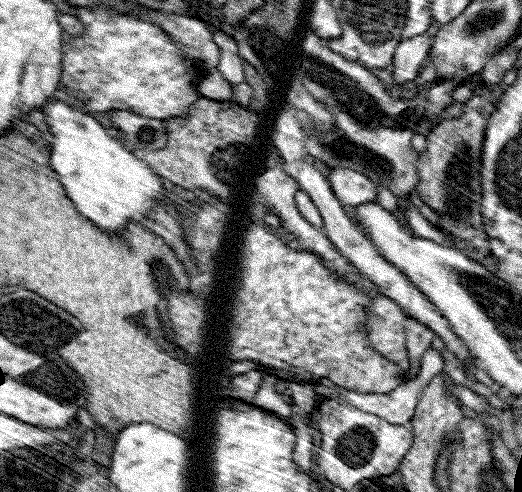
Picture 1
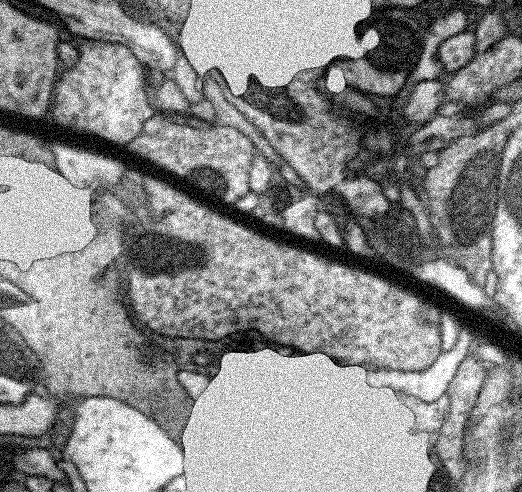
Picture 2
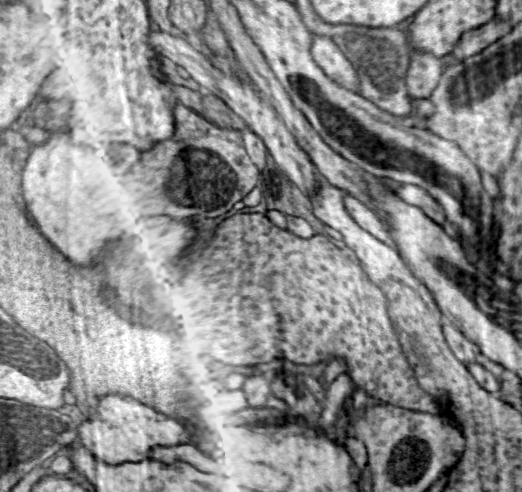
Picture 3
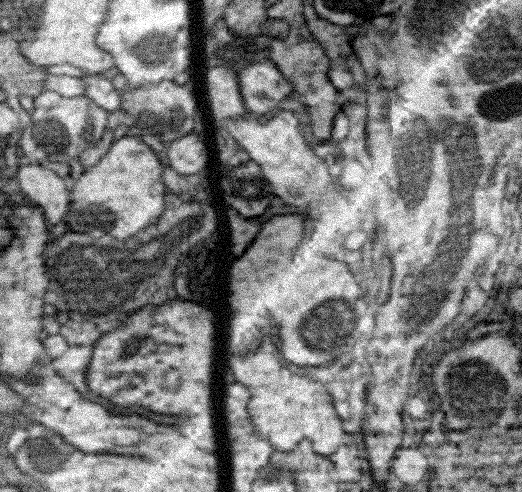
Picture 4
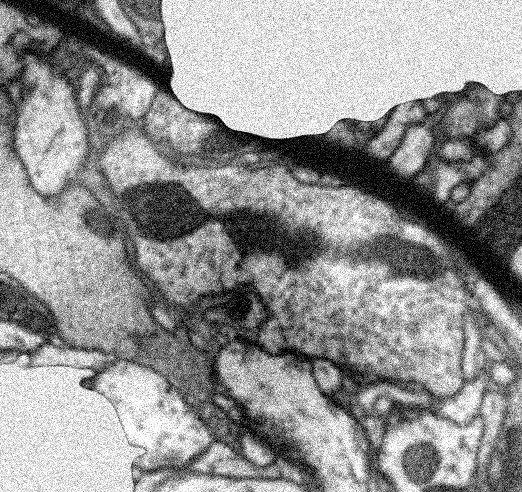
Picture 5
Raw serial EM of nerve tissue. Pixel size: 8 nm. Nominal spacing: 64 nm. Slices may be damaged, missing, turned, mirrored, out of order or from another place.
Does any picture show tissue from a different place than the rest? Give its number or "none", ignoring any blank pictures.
4

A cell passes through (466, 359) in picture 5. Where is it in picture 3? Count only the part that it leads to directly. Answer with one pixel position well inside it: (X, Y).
(462, 349)

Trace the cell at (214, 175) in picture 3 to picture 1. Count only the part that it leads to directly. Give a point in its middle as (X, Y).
(225, 147)

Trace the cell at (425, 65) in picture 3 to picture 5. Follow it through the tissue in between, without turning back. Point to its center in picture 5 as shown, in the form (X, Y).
(417, 142)

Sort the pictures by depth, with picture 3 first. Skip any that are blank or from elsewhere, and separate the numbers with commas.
3, 1, 2, 5

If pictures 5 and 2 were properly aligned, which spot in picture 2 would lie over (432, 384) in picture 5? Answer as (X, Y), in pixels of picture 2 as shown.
(403, 366)

